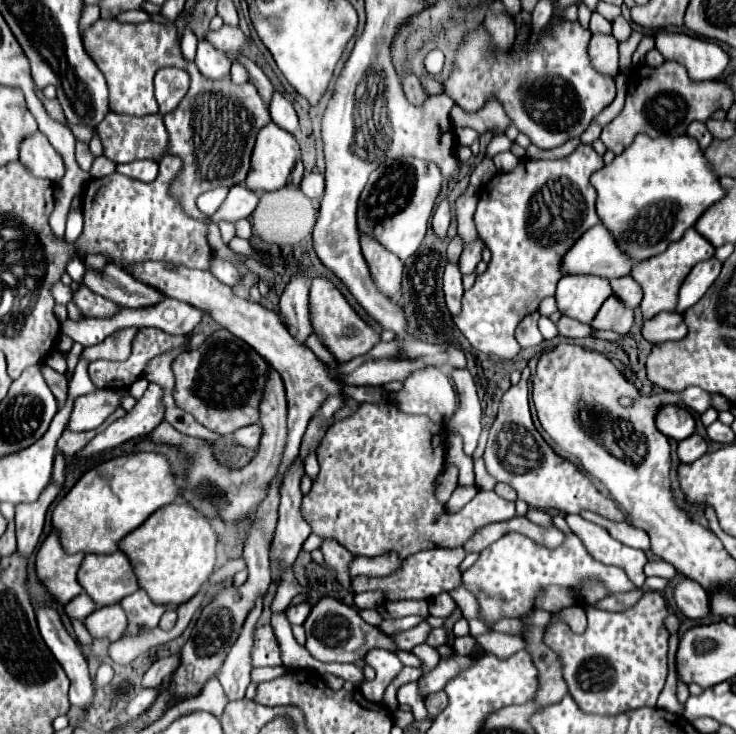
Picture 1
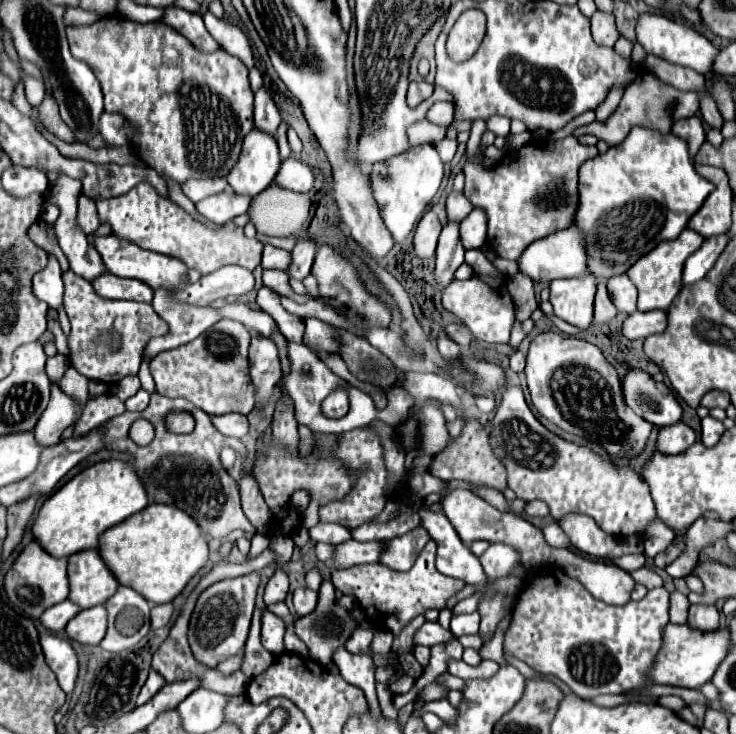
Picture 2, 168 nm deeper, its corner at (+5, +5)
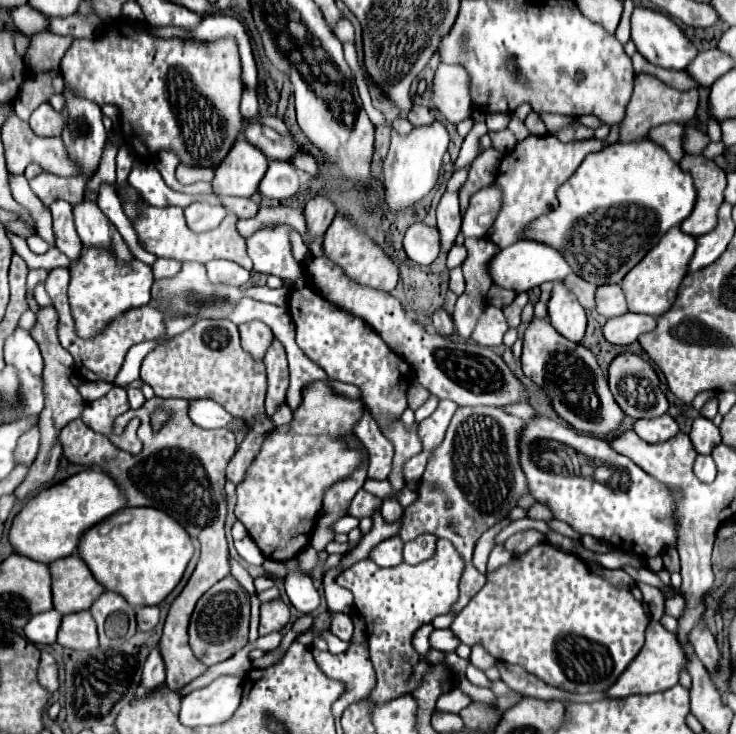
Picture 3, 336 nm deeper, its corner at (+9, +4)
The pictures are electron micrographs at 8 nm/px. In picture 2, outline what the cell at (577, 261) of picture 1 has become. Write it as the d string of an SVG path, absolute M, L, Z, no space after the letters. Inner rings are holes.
M576 228L558 230L556 234L548 234L532 242L518 258L518 270L528 276L532 282L552 282L556 278L574 278L588 272L586 268L586 250Z

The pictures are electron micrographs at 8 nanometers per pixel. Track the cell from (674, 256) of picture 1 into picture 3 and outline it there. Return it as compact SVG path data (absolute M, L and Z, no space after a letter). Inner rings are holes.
M672 227L672 231L668 231L668 235L664 235L664 239L660 239L660 243L652 251L648 251L648 255L634 269L630 269L626 279L620 283L628 299L628 309L632 313L646 313L652 317L660 317L662 313L666 313L676 299L678 287L688 271L688 261L694 255L694 249L696 239L680 231L680 227Z

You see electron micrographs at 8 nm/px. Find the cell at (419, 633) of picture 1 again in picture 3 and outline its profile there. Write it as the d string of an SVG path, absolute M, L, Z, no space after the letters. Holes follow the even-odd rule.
M434 629L434 631L430 633L430 647L432 647L432 649L450 653L450 651L454 651L458 645L460 645L460 641L456 639L456 635L454 635L450 629Z

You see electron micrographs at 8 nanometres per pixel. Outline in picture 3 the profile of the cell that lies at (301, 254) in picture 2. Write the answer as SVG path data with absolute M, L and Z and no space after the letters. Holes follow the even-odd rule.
M318 195L306 203L304 217L306 217L306 241L304 243L310 245L312 241L316 241L318 237L326 233L332 219L336 217L336 207L332 205L330 199Z

